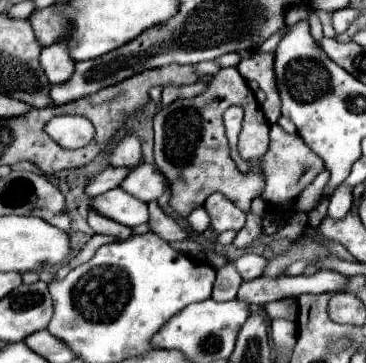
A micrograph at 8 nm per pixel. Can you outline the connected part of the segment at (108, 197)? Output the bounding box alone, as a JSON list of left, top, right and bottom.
[90,188,148,228]

